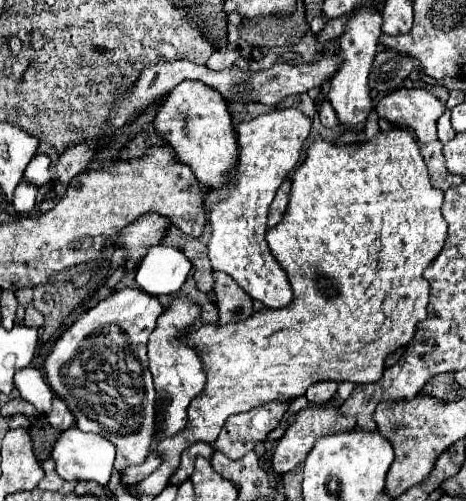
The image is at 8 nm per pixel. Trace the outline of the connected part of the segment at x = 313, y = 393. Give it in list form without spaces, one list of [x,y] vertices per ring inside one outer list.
[[[321,381],[321,383],[313,383],[313,385],[307,389],[305,397],[307,397],[309,403],[329,401],[329,399],[333,399],[335,393],[337,393],[337,385],[339,385],[337,381]]]

